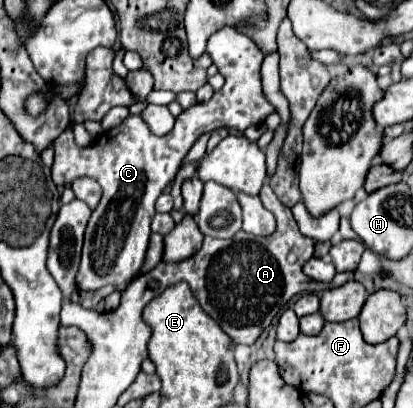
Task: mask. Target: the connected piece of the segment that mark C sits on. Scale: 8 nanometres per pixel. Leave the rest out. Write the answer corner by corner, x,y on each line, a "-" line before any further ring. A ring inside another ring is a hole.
223,27
209,37
207,53
225,77
225,87
213,93
207,103
197,103
185,109
177,117
173,131
167,135
153,135
141,115
129,115
119,127
103,133
95,139
95,145
87,149
75,145
71,129
61,133
59,141
55,141
55,163
51,167
51,175
58,187
82,176
93,177
103,187
101,203
91,213
85,229
83,255
77,273
77,285
81,289
95,291
105,285
115,285
121,293
139,275
149,245
155,201
175,179
183,157
203,133
219,127
245,131
251,125
263,123
267,115
275,111
261,91
261,49
247,35
239,33
235,27
-
95,271
109,273
97,275

